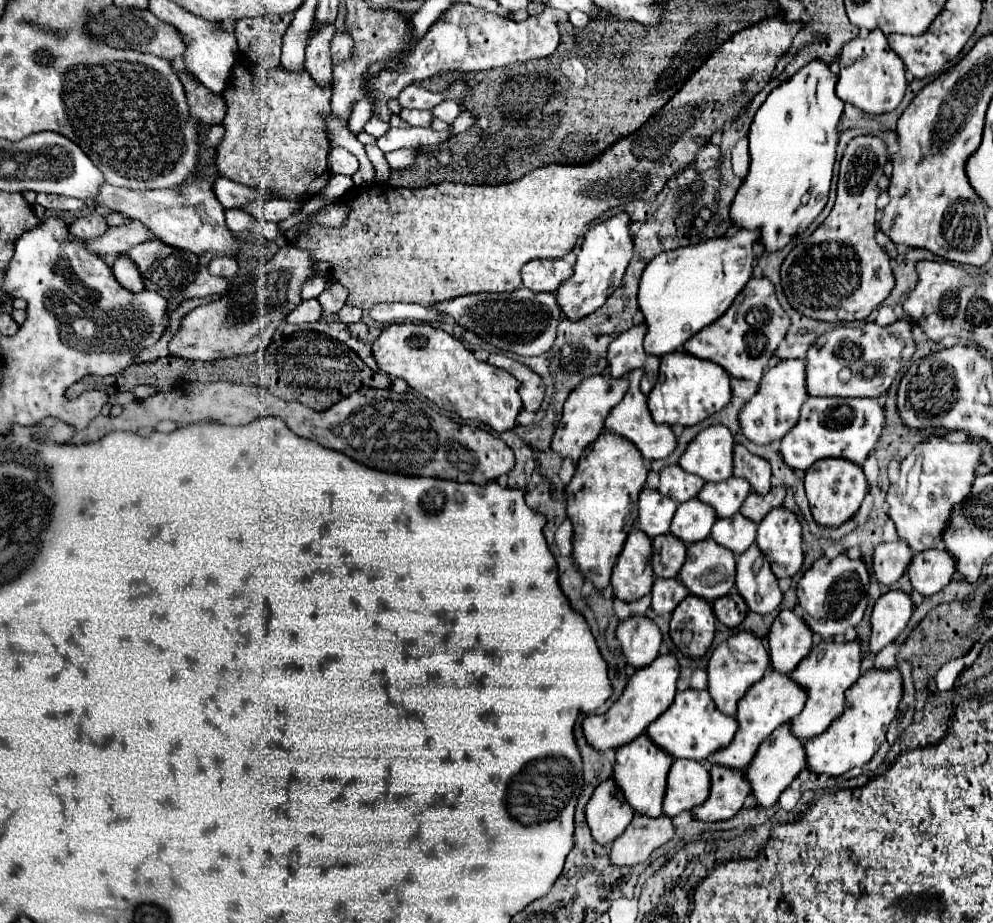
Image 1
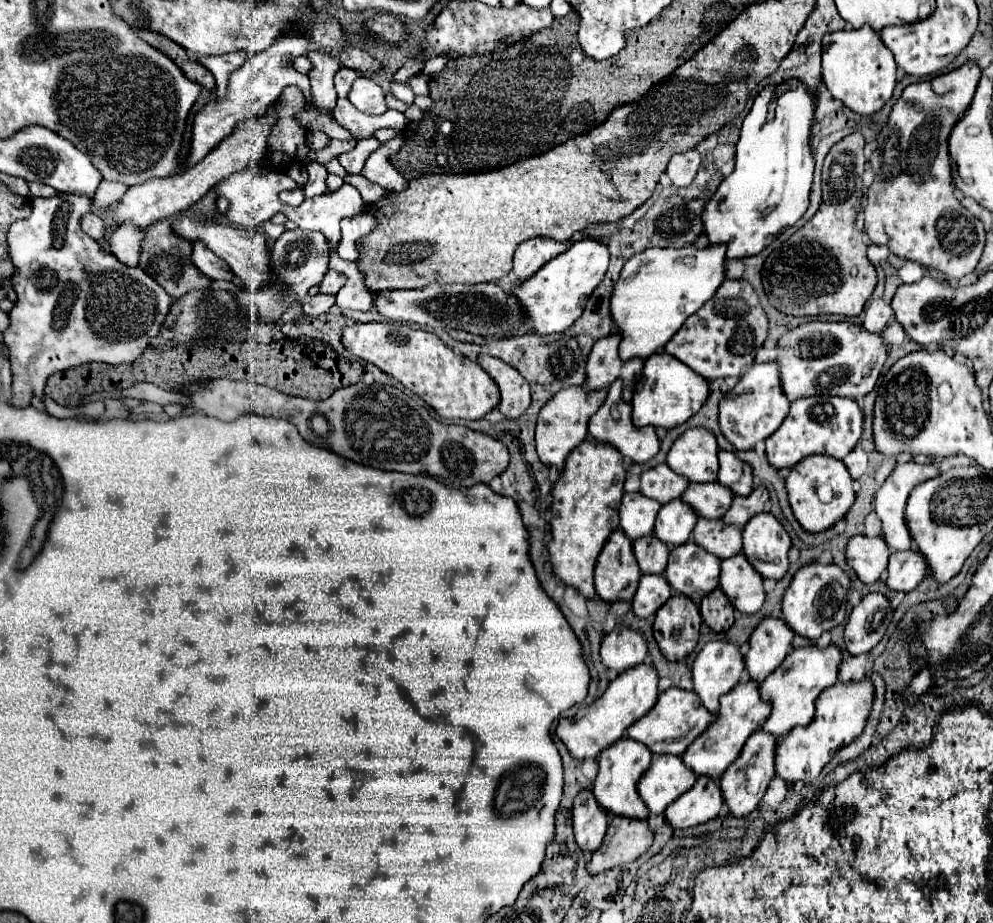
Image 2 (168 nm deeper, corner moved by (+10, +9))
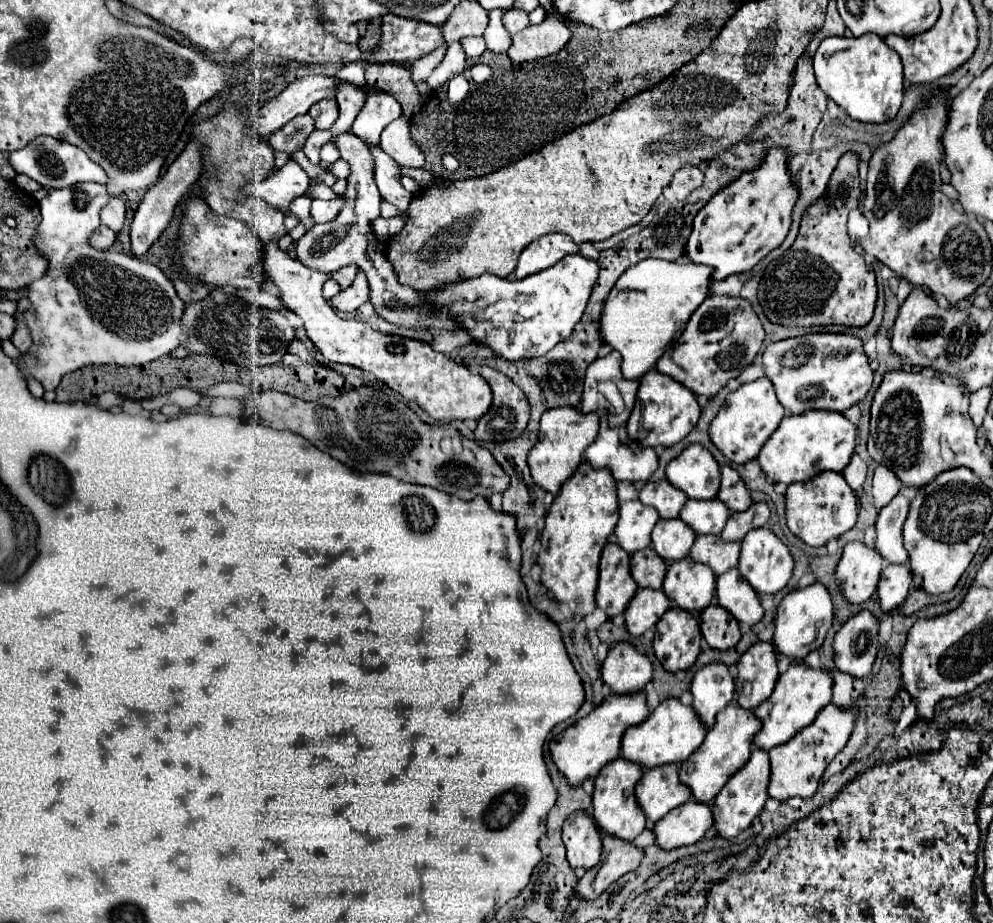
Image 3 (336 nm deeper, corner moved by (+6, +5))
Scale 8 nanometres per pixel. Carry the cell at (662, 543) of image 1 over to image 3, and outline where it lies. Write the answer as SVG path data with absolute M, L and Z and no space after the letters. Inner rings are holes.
M642 549L636 551L632 555L630 561L630 569L632 569L632 577L640 587L650 587L650 589L660 589L664 575L666 575L666 567L668 563L652 549Z

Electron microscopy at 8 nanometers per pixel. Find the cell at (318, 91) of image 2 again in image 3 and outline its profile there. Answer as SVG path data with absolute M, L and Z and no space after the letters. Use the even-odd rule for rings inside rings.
M326 97L324 101L312 105L308 113L316 121L316 129L330 129L332 123L338 119L338 103L334 97Z

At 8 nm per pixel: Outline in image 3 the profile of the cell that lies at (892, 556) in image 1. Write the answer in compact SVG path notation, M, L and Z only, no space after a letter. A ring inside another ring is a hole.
M848 543L836 569L836 583L850 603L868 601L878 587L884 559L864 543Z

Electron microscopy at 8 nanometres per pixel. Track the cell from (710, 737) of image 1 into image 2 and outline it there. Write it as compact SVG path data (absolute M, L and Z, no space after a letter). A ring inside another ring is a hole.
M670 687L668 691L664 691L656 705L650 709L650 713L646 713L642 719L638 719L636 723L632 723L628 727L628 737L634 741L644 743L652 753L656 755L682 755L686 751L686 747L700 737L700 733L704 733L704 729L714 721L714 715L708 713L708 709L704 709L702 701L696 697L694 691L684 691L678 687Z

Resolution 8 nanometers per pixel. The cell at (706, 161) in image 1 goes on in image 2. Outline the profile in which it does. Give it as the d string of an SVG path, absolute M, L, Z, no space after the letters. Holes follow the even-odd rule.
M690 149L686 153L674 155L668 163L666 173L676 187L688 187L694 181L698 167L700 167L700 153L696 149Z

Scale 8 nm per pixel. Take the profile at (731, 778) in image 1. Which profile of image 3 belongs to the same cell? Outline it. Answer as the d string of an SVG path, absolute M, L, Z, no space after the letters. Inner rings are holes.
M694 797L684 805L672 809L668 817L662 817L656 827L656 843L664 849L676 849L696 843L712 827L712 807L700 805Z

